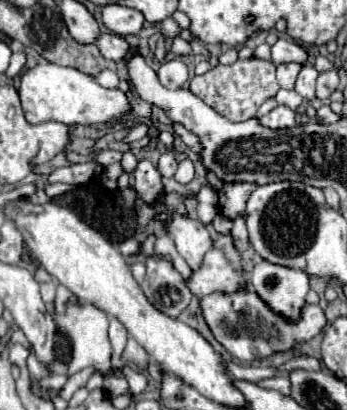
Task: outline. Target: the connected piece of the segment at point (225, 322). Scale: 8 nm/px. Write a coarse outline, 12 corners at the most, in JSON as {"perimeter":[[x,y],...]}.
{"perimeter":[[251,290],[209,294],[201,312],[241,362],[307,342],[325,326],[317,304],[297,320]]}

